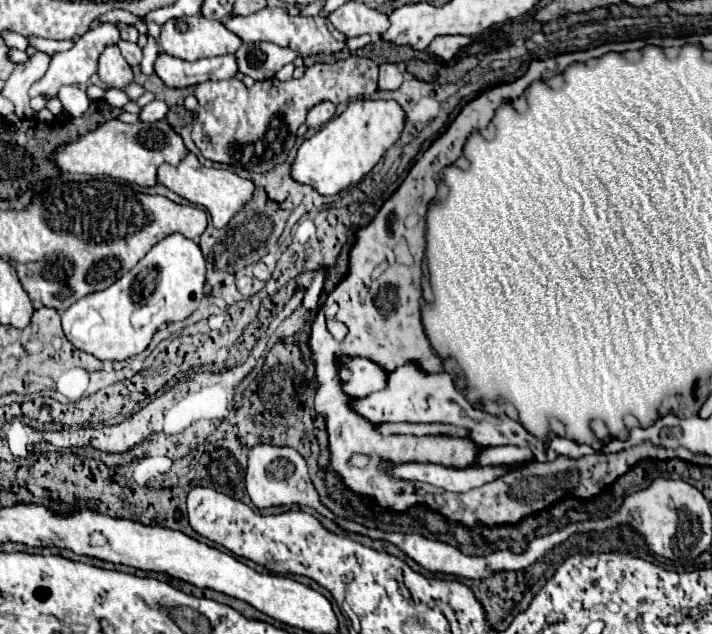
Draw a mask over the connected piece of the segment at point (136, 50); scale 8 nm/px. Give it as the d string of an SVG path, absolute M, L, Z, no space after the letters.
M119 41L117 43L119 49L121 49L121 55L127 59L127 63L133 67L133 65L139 65L141 63L141 47L137 43L129 43L129 41Z

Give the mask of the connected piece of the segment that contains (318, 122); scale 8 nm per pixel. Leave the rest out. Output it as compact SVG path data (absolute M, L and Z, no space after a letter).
M323 101L323 103L317 103L309 113L307 113L307 125L309 127L323 127L329 119L333 119L335 115L335 105L329 103L329 101Z

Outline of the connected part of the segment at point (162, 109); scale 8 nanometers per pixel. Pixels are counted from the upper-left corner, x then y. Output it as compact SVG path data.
M151 101L149 105L143 107L139 119L141 119L141 121L149 121L149 123L153 123L153 121L165 119L167 111L169 111L169 107L167 107L165 103L161 103L161 101Z

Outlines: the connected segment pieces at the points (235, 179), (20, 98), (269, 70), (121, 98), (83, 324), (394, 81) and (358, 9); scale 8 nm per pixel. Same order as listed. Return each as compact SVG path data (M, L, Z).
M189 153L177 167L163 163L157 171L157 177L159 177L159 183L163 183L171 191L175 191L177 195L185 197L187 201L191 201L199 207L205 207L211 213L213 225L217 229L225 227L237 215L237 211L241 211L241 207L253 197L253 191L255 191L255 183L251 179L239 177L237 173L227 171L227 169L209 169L209 167L201 165L197 155L193 155L193 153Z
M37 53L27 63L17 65L17 69L5 81L1 95L15 105L15 113L19 117L25 117L25 119L35 117L35 111L29 107L29 87L45 75L47 67L49 67L49 55Z
M243 43L235 55L239 71L253 77L255 81L275 77L283 65L293 63L297 57L295 51L277 47L275 43Z
M105 89L105 95L103 95L103 101L115 109L121 109L123 105L129 103L129 97L123 93L123 91L117 91L117 89Z
M181 233L159 241L129 273L111 287L85 295L63 315L65 337L101 361L123 361L147 349L159 325L187 319L203 299L205 257L199 245Z
M383 63L379 67L379 89L399 89L403 83L403 73L395 63Z
M347 1L341 5L329 15L329 21L347 37L357 37L363 33L381 37L389 29L389 17L385 13L379 13L357 1Z

